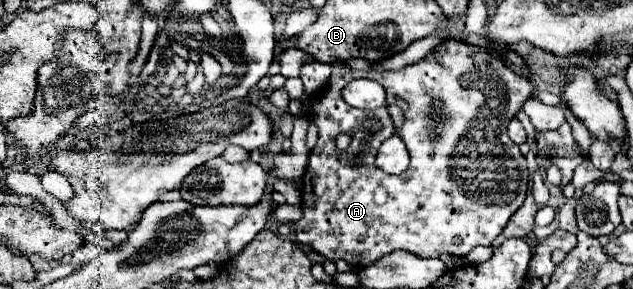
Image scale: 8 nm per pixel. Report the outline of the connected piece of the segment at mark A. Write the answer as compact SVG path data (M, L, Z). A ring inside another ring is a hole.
M445 42L423 60L395 72L359 72L349 70L343 64L333 64L329 84L319 90L323 94L313 96L309 108L309 118L315 120L319 128L319 142L311 150L302 177L301 192L311 199L303 202L303 220L299 224L295 222L297 240L329 260L343 258L357 268L371 266L395 250L405 250L419 258L439 258L441 254L467 256L475 246L491 246L527 194L525 156L519 152L519 146L509 140L507 124L515 118L525 100L533 96L533 86L527 78L511 72L505 66L505 58L507 52L501 50L483 50L463 42ZM347 76L367 76L379 82L387 94L385 106L373 112L351 108L341 96ZM393 104L405 112L405 124L401 126L399 136L411 156L409 168L399 176L385 174L373 162L381 142L395 132L387 112ZM371 116L381 118L383 122L383 130L379 134L361 130L361 122ZM341 132L353 132L347 150L339 150L335 146L335 138ZM363 138L369 142L367 148L363 148ZM353 158L361 158L363 166L351 166L349 160Z

